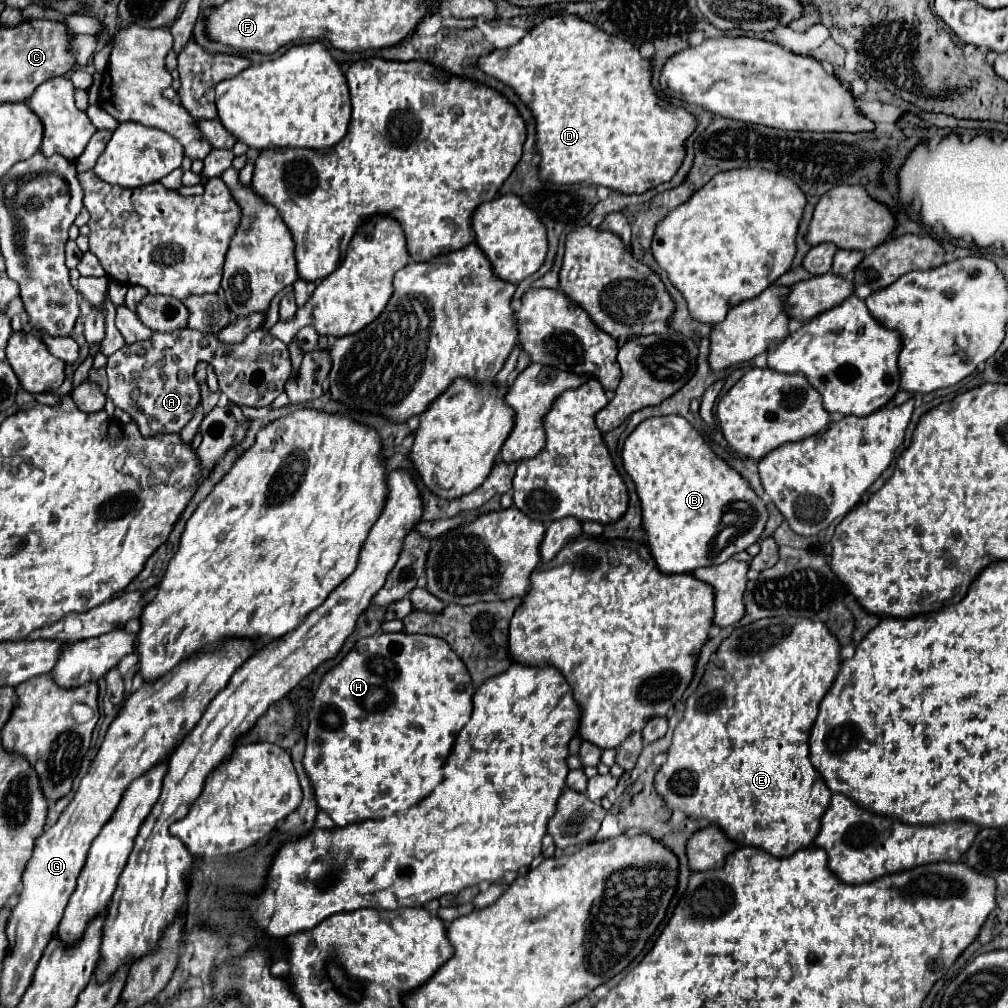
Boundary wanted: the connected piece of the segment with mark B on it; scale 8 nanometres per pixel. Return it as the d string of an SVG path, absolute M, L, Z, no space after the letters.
M663 415L641 421L625 439L621 459L625 471L635 483L637 497L641 501L641 525L647 547L661 573L691 573L699 567L725 563L735 553L753 545L763 533L767 521L765 503L735 469L711 451L687 419L679 415Z

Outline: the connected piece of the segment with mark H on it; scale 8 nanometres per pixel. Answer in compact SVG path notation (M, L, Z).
M381 633L369 637L369 647L365 651L349 651L339 665L329 669L323 677L321 683L315 691L313 705L309 709L309 727L305 731L305 755L303 755L303 767L307 777L311 779L311 785L315 789L315 799L321 811L325 811L337 827L345 827L351 823L361 823L365 819L379 821L383 815L393 815L397 811L407 811L415 803L419 803L423 797L427 797L433 789L441 787L441 767L445 763L445 757L449 755L457 733L463 729L463 725L469 721L471 715L471 697L473 697L473 685L471 677L463 665L463 661L441 641L439 637L433 635L409 635L409 633Z

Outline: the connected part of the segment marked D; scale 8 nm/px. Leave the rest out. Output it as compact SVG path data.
M553 15L553 17L547 17L543 23L539 23L537 27L533 27L517 45L513 47L507 47L507 49L499 49L499 51L491 51L485 61L479 63L479 69L483 73L487 73L489 77L495 77L499 79L501 83L509 85L517 97L529 107L529 111L533 113L535 117L535 131L537 131L537 141L535 141L535 147L541 155L541 163L539 163L539 177L543 181L551 181L551 183L557 183L557 185L569 185L569 183L591 183L595 187L603 185L607 189L613 189L613 191L619 191L619 193L643 193L651 187L657 187L659 183L665 183L669 181L675 171L679 169L683 157L685 157L685 139L693 133L695 129L695 119L681 107L673 107L667 103L667 107L663 105L661 99L657 99L653 87L651 87L651 63L649 59L643 59L639 55L639 49L635 45L631 45L629 41L623 41L619 37L613 37L613 35L607 35L605 31L593 27L591 23L575 17L575 15Z

